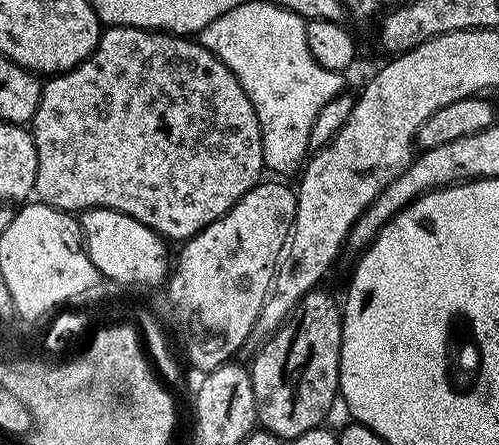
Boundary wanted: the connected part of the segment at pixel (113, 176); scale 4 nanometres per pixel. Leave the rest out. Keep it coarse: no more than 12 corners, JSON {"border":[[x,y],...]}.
{"border":[[107,26],[43,82],[37,202],[191,239],[264,174],[224,61]]}

